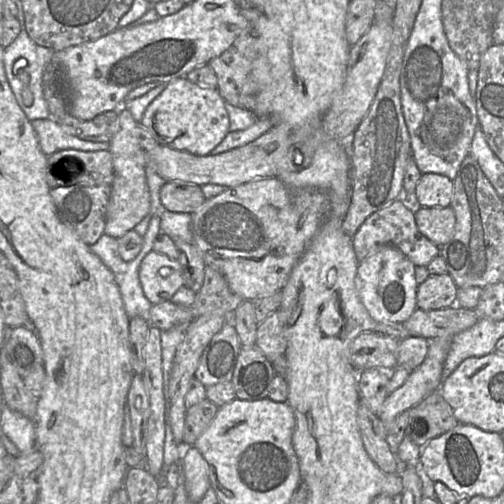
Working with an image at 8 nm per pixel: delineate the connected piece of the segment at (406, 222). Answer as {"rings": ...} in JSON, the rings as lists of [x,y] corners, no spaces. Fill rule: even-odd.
{"rings":[[[396,199],[369,215],[352,236],[352,243],[359,262],[363,261],[372,250],[381,245],[390,245],[397,248],[415,266],[427,266],[433,258],[440,256],[440,247],[420,233],[415,223],[413,210],[401,199]]]}

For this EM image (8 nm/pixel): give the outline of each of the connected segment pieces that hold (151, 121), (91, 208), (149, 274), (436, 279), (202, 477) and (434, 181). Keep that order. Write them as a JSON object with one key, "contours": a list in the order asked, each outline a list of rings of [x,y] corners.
{"contours":[[[[177,78],[165,85],[162,93],[147,107],[139,125],[146,128],[160,144],[193,155],[210,155],[229,133],[226,101],[216,88]]],[[[66,149],[47,156],[46,183],[56,216],[88,246],[95,244],[104,234],[112,182],[113,160],[109,150]]],[[[151,251],[140,264],[139,281],[145,297],[152,305],[170,301],[184,286],[182,266],[178,260]]],[[[448,274],[429,275],[417,288],[417,308],[435,310],[456,305],[457,289]]],[[[190,447],[181,460],[185,488],[192,502],[199,502],[211,487],[208,464],[195,447]]],[[[437,173],[422,174],[414,191],[414,201],[424,207],[449,207],[453,180]]]]}

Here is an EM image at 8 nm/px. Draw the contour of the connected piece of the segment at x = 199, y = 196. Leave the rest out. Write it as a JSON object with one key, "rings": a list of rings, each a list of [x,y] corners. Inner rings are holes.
{"rings":[[[171,181],[162,186],[160,200],[163,210],[193,214],[206,199],[199,185]]]}

